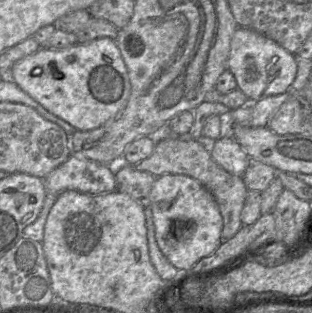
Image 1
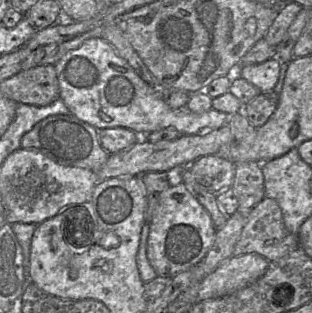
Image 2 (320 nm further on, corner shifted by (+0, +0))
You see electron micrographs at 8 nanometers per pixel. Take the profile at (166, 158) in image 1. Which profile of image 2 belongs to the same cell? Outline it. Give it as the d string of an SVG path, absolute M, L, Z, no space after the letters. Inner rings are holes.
M72 114L53 115L38 122L22 137L20 145L23 149L39 151L58 164L96 172L104 166L110 155L101 146L97 130Z

